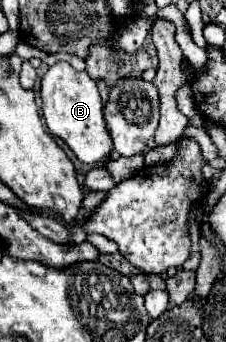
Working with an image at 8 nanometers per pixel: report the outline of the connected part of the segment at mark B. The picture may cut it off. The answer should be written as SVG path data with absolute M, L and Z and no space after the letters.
M57 61L49 67L41 81L41 99L43 117L49 127L49 133L63 139L81 163L93 165L111 153L113 143L109 139L109 133L105 131L99 89L97 83L85 71L75 71L67 61Z

